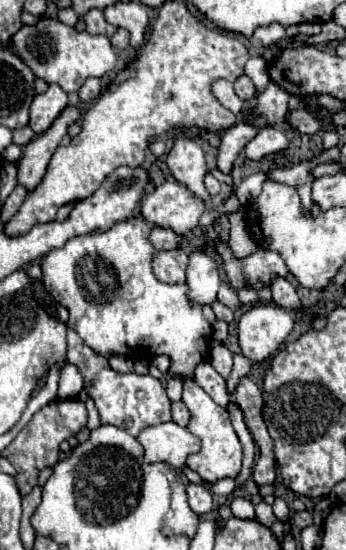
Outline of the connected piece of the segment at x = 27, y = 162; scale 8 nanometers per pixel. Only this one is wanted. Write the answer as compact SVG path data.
M68 104L68 108L64 108L64 112L60 112L60 116L52 122L52 128L48 128L44 134L28 142L18 166L20 184L24 184L28 190L34 190L42 182L48 162L54 150L60 146L62 136L68 134L68 126L72 126L74 122L80 122L82 114L84 112L76 104Z

